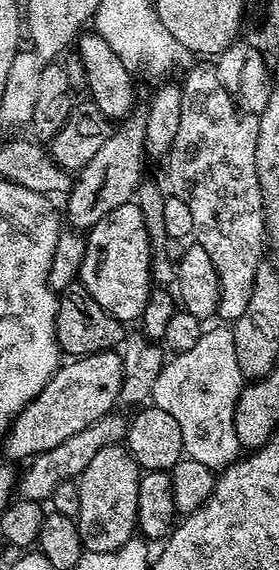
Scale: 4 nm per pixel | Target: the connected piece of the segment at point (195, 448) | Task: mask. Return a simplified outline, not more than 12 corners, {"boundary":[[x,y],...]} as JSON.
{"boundary":[[203,329],[150,394],[188,458],[239,449],[233,329]]}

